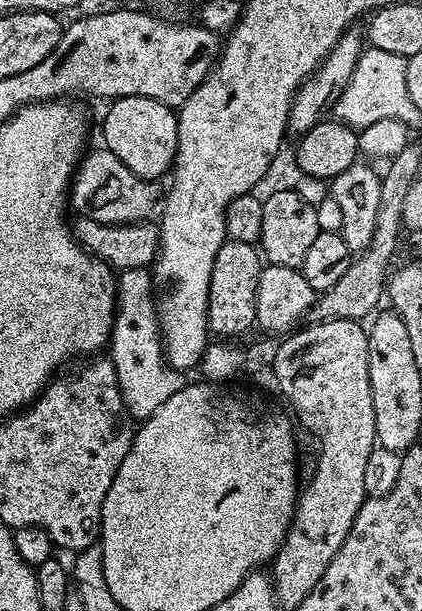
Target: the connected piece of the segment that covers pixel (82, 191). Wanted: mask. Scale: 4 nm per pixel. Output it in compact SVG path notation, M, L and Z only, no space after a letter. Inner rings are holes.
M88 150L75 168L75 178L69 188L69 203L73 211L75 207L74 214L105 225L142 223L150 220L151 210L154 207L156 210L161 199L161 191L155 188L158 186L150 179L137 177L137 173L126 167L112 151L98 150Z

